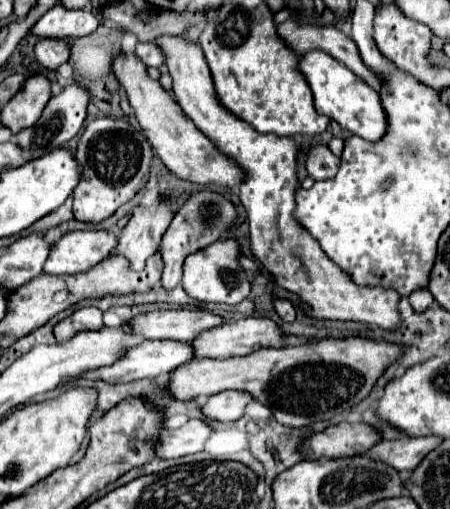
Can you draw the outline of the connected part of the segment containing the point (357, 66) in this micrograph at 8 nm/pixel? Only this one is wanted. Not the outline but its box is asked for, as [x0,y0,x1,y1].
[278,21,380,91]

